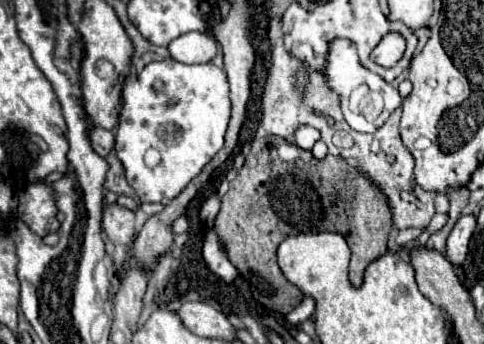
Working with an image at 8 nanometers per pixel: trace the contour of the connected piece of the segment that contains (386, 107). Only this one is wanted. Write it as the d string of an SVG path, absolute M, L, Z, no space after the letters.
M347 39L329 41L323 79L325 79L327 89L331 89L339 95L345 121L349 123L351 129L355 129L359 133L375 133L379 127L383 127L383 123L389 119L389 115L403 101L395 87L391 87L383 77L379 77L377 73L373 73L361 65L355 43L347 41Z

